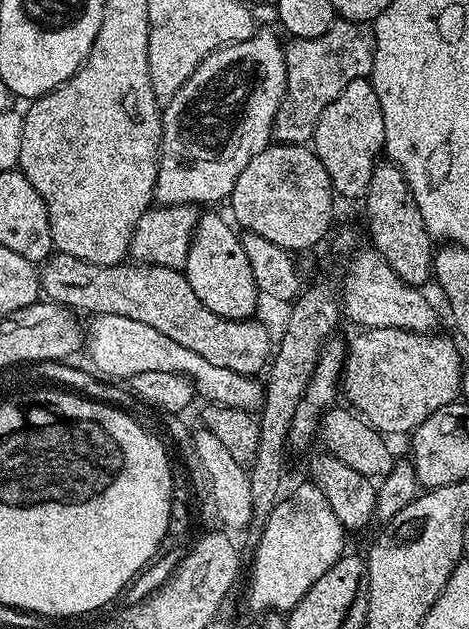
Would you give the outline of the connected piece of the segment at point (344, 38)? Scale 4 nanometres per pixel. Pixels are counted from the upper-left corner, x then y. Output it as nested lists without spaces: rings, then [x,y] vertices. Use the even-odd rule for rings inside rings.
[[[339,18],[330,26],[328,33],[324,33],[320,37],[291,38],[289,42],[284,47],[286,52],[286,88],[284,97],[280,101],[280,109],[276,109],[272,139],[275,143],[306,145],[313,140],[316,121],[320,121],[320,113],[324,113],[324,109],[328,105],[332,105],[332,101],[336,97],[340,97],[340,93],[348,85],[352,85],[352,81],[369,76],[370,70],[374,67],[374,28],[364,23],[353,23],[347,19]]]

